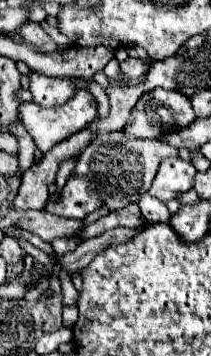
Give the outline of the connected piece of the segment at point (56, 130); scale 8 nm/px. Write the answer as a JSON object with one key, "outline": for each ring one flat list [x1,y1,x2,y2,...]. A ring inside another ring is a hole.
{"outline":[[79,89,77,95,71,99,71,103,67,103,65,107,59,107,59,109,47,109,47,107,37,107,35,103,23,103,19,107,19,117,21,117,21,123,25,125,27,133,33,137,37,149,47,153,57,143,69,139,71,135,75,135,91,125,91,121,97,117,97,101,89,91]]}

